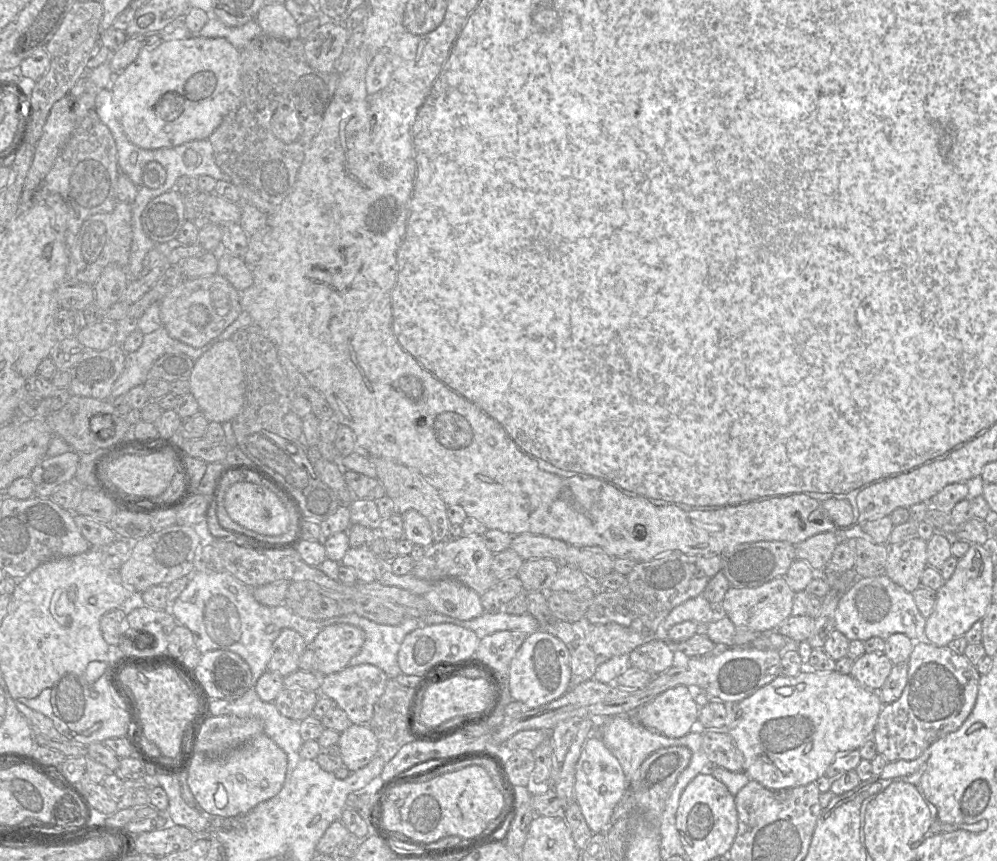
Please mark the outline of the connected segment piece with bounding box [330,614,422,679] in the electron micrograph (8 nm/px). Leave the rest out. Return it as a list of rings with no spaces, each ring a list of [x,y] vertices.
[[[356,614],[331,619],[330,625],[350,624],[361,629],[365,634],[362,648],[350,660],[348,666],[371,664],[380,668],[388,679],[395,679],[402,674],[398,665],[400,646],[406,635],[422,626],[422,621],[414,618],[406,618],[396,626],[378,624]]]

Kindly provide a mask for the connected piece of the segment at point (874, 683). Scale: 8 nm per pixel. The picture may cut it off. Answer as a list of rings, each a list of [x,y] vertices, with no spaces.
[[[865,653],[852,665],[850,675],[872,691],[880,691],[893,668],[884,653]]]

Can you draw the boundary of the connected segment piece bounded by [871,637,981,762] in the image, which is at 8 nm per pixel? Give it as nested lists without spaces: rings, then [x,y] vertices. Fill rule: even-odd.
[[[926,637],[911,641],[913,650],[908,660],[907,684],[897,700],[883,705],[871,735],[877,753],[888,762],[916,759],[935,741],[959,729],[973,710],[979,691],[981,675],[964,654],[954,652],[949,646],[938,647]]]

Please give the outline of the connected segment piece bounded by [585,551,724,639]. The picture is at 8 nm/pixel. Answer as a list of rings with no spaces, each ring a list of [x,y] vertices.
[[[680,551],[665,553],[651,561],[638,562],[627,574],[627,583],[615,591],[597,593],[585,617],[593,624],[617,623],[644,635],[665,639],[661,623],[670,611],[702,594],[709,581],[724,566],[724,556],[702,557]]]

